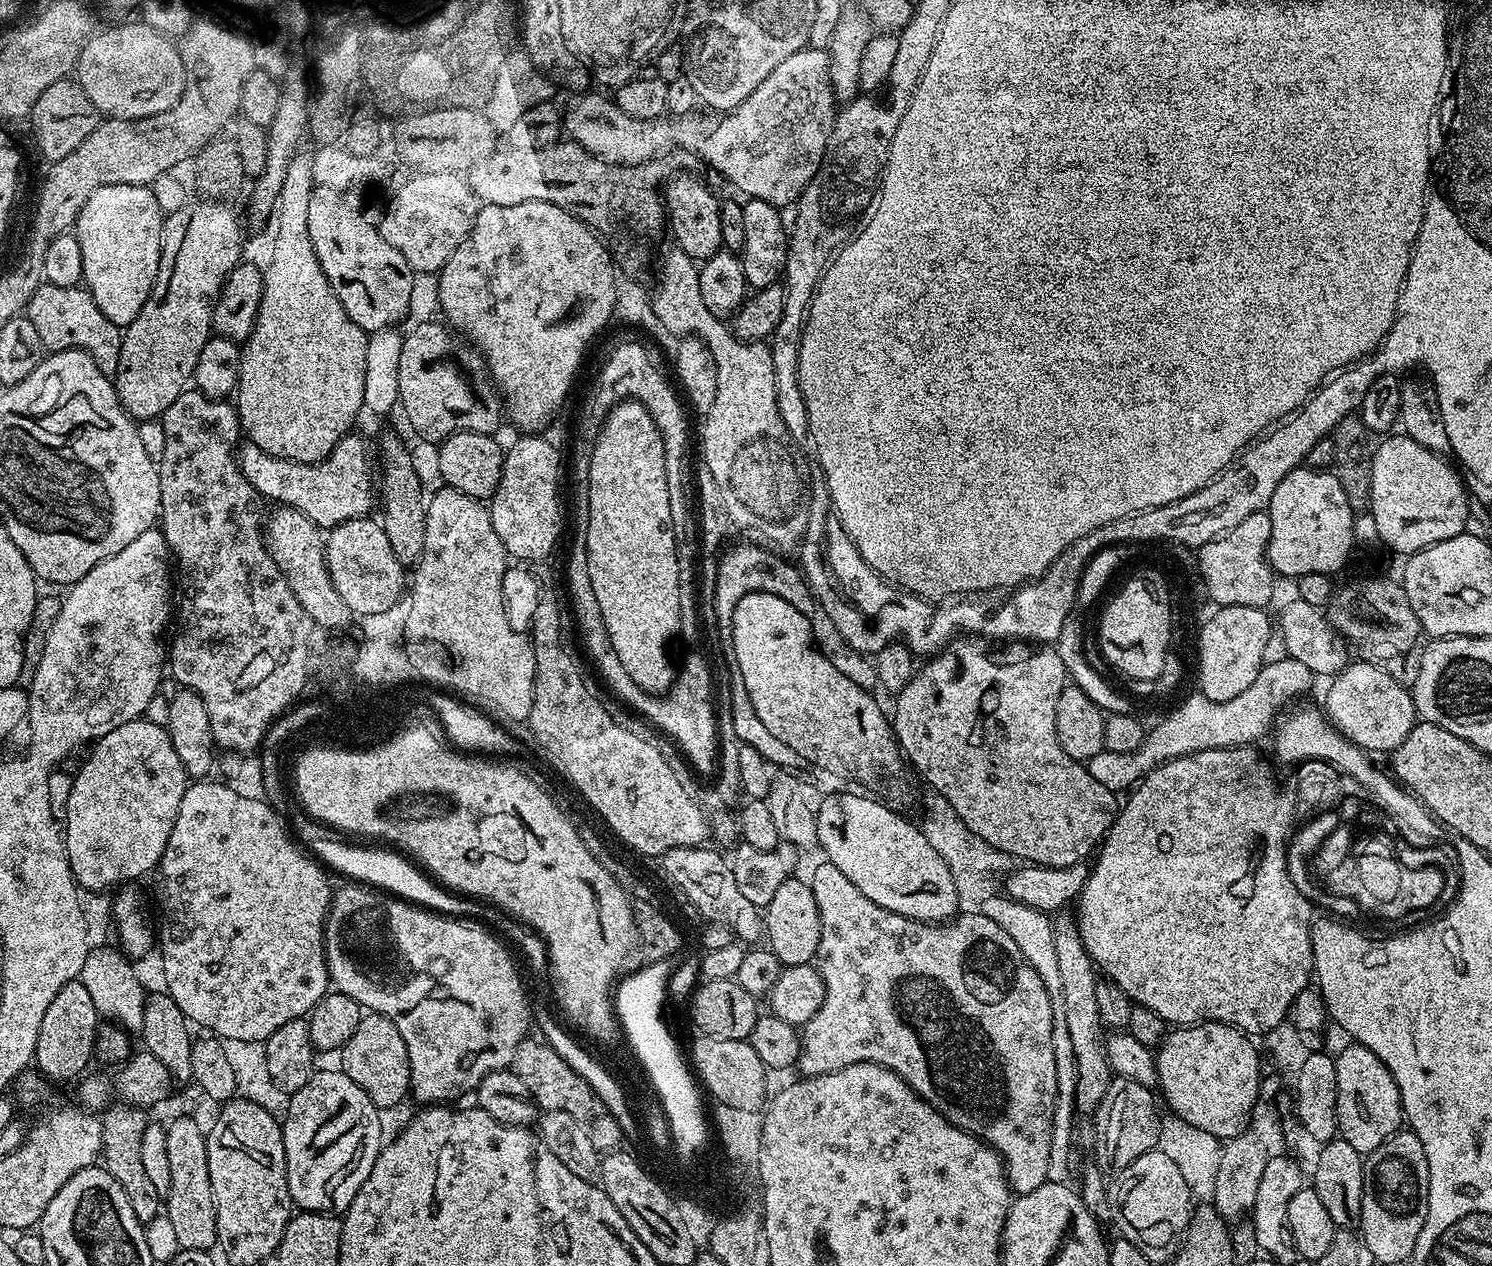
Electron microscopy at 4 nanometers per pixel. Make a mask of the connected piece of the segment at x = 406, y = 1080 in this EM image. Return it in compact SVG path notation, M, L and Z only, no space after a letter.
M377 1012L361 1015L358 1030L354 1030L354 1034L350 1034L350 1042L339 1049L339 1056L339 1067L355 1084L362 1086L366 1094L370 1094L377 1108L387 1110L402 1103L404 1096L406 1100L412 1086L410 1054L406 1054L406 1042L402 1042L398 1026L394 1026L388 1016Z

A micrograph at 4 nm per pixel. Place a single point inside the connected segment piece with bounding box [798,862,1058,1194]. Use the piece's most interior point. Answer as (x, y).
(954, 1008)

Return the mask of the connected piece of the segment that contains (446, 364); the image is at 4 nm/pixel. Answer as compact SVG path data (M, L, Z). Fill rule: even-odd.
M424 324L413 336L404 336L402 358L398 358L398 394L405 418L412 423L414 431L435 442L443 442L455 432L477 432L487 436L499 433L502 401L492 377L488 375L483 356L458 338L457 333L440 324Z

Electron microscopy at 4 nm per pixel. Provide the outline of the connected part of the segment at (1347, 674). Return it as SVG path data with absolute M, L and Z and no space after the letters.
M1360 658L1355 662L1350 662L1338 675L1331 677L1328 693L1324 696L1323 711L1329 720L1350 742L1354 742L1365 753L1385 752L1391 754L1395 752L1398 746L1410 734L1410 730L1416 723L1416 707L1412 701L1412 693L1403 684L1399 684L1391 674L1382 670L1378 666L1369 664L1367 659Z

